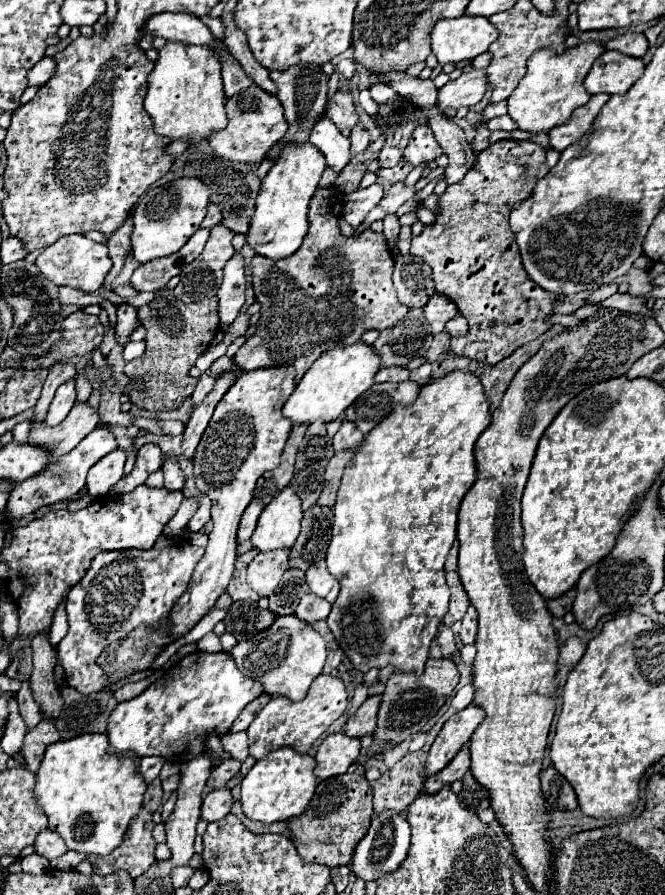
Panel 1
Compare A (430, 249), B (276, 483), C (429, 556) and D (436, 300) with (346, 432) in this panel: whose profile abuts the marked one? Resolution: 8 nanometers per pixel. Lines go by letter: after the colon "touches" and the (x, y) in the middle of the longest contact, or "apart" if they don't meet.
A: apart
B: apart
C: touches (360, 443)
D: apart

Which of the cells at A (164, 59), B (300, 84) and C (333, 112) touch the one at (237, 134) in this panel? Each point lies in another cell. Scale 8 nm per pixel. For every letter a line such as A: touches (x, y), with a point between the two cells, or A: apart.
A: touches (226, 119)
B: touches (286, 123)
C: apart

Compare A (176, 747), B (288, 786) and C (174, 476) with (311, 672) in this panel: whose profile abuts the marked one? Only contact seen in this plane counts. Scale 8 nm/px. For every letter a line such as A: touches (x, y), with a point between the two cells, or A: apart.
A: touches (245, 673)
B: apart
C: apart

